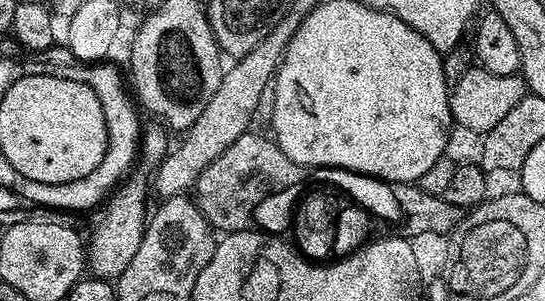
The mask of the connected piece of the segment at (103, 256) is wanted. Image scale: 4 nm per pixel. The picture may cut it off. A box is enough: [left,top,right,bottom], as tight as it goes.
[88,175,148,279]

